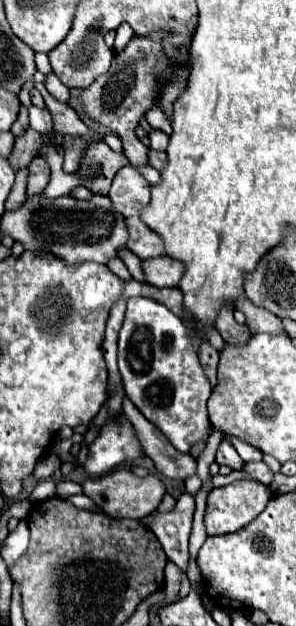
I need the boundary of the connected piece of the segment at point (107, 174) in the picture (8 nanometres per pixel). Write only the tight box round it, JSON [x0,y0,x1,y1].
[77,141,129,191]

